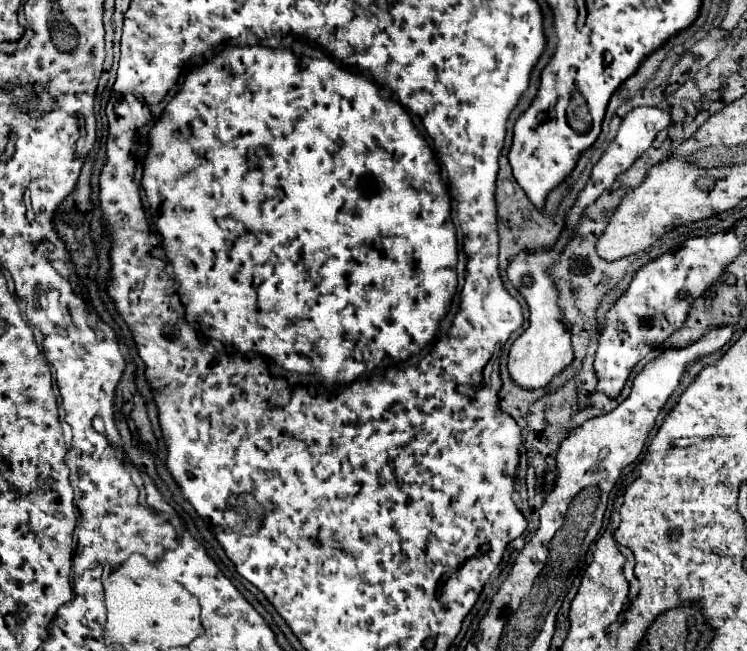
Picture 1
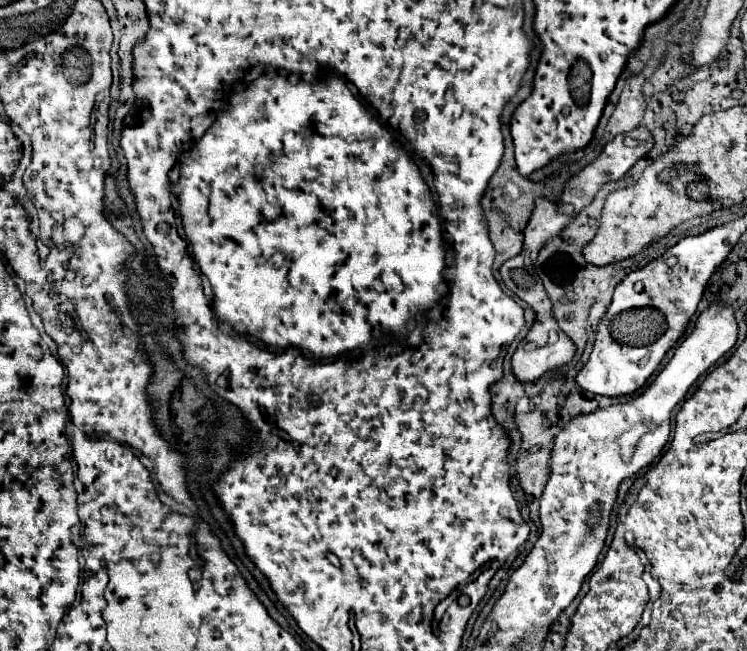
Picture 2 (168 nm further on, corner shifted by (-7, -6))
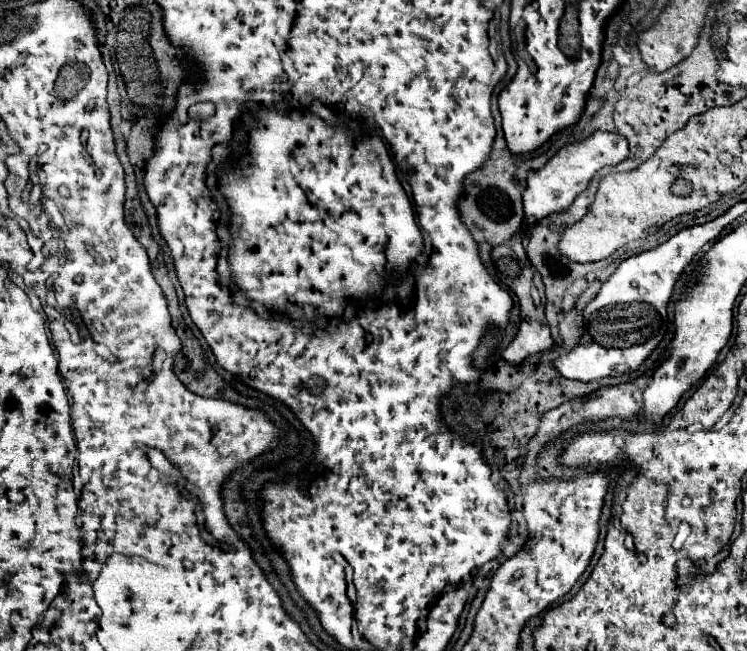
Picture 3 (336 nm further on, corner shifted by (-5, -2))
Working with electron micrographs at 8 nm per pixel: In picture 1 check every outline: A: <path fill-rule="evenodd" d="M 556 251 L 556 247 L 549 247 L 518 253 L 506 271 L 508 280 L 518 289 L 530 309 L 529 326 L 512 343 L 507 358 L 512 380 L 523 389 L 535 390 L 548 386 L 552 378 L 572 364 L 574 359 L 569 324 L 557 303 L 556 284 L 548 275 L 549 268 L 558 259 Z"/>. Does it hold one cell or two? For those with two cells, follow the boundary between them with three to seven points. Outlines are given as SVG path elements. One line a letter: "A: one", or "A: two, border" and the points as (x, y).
A: one

